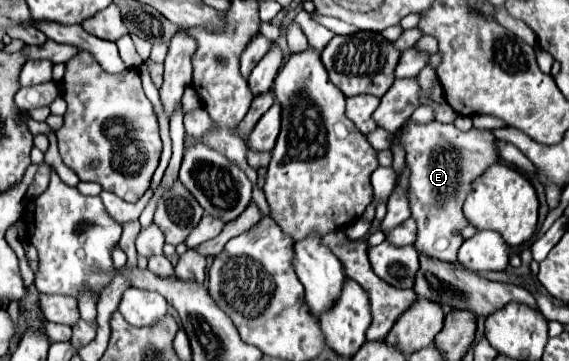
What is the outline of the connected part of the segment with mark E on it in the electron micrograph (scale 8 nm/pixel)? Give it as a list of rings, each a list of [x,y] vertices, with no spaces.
[[[406,121],[400,141],[406,149],[406,163],[412,171],[408,199],[412,217],[418,223],[418,239],[414,247],[430,257],[456,261],[456,253],[464,243],[460,233],[468,225],[462,205],[472,183],[486,173],[488,167],[500,161],[496,137],[488,129],[472,127],[470,131],[460,131],[452,123],[444,125],[432,121],[428,125],[418,125],[414,121]]]

